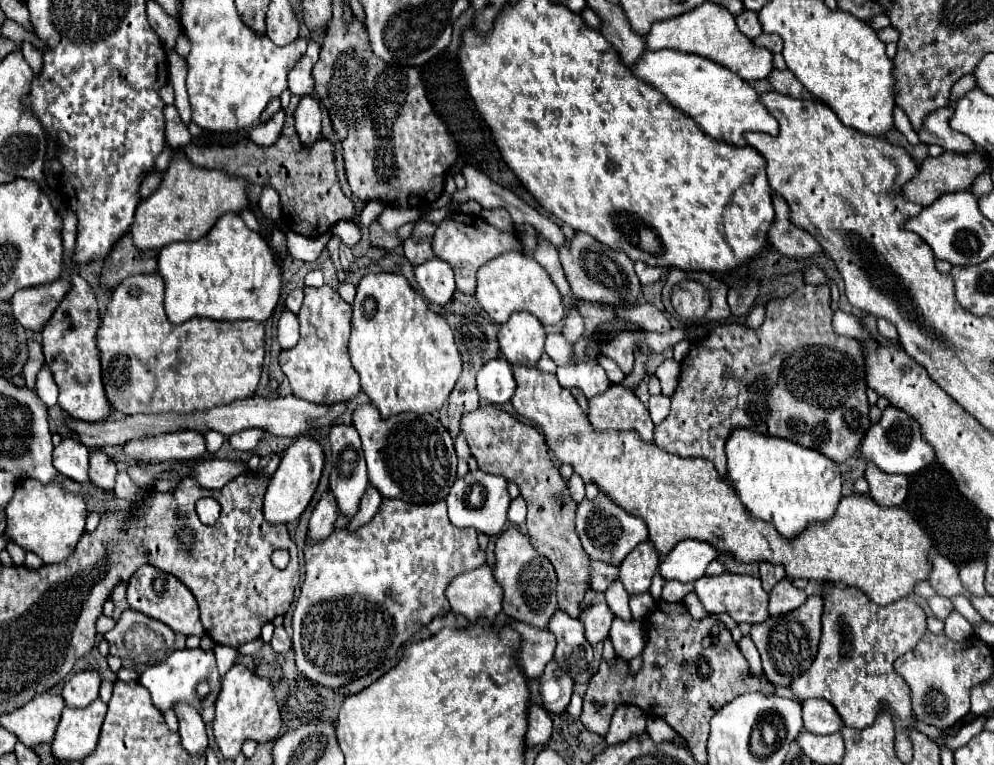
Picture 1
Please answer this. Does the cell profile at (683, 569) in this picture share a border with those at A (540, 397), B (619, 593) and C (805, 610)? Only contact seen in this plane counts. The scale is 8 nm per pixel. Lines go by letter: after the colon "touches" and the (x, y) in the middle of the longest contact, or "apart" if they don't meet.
A: touches (697, 539)
B: apart
C: apart

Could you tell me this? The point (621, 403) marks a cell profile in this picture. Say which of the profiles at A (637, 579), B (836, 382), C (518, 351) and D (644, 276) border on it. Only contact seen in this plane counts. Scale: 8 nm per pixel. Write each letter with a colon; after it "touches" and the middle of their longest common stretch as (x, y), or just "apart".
A: apart
B: touches (653, 435)
C: apart
D: apart

